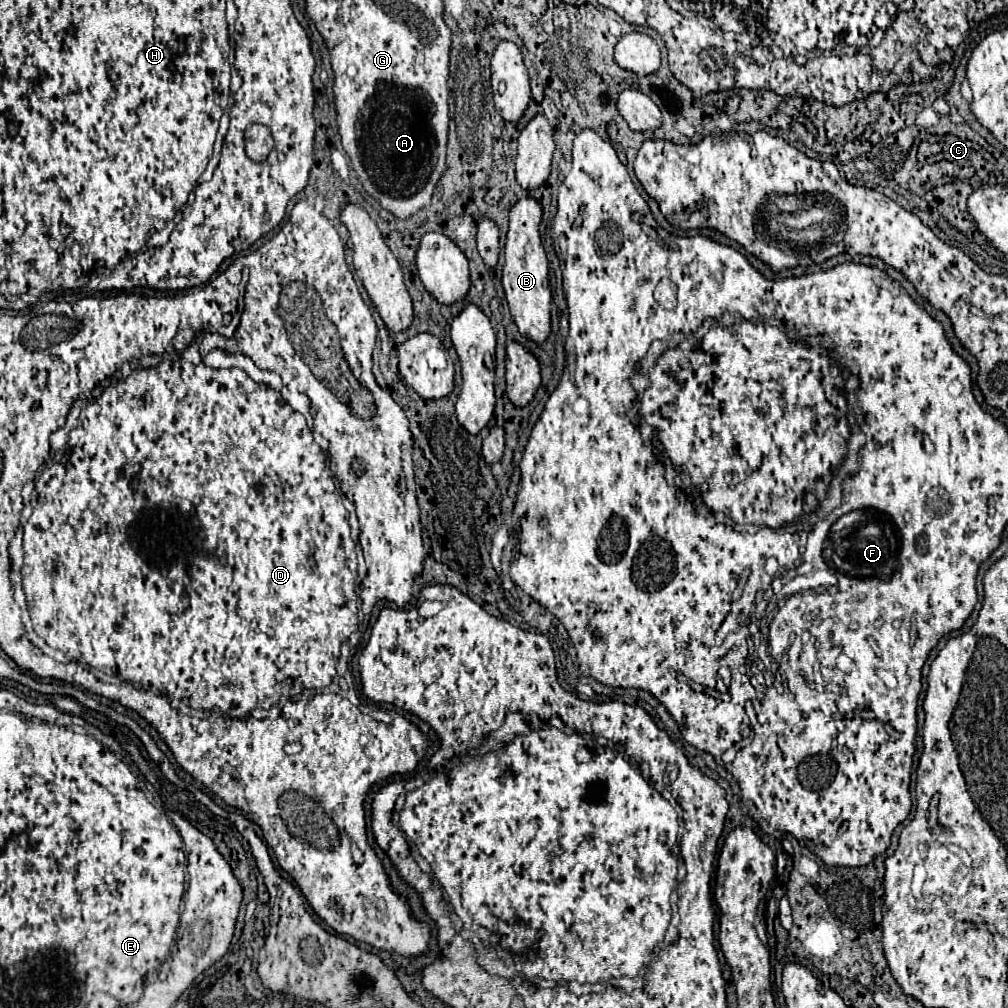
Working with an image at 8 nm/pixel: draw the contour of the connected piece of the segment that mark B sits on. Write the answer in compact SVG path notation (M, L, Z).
M523 197L509 209L509 231L505 241L505 265L503 265L503 289L509 311L519 327L519 333L535 343L543 343L551 331L551 291L547 287L549 261L539 237L541 205L535 197Z

